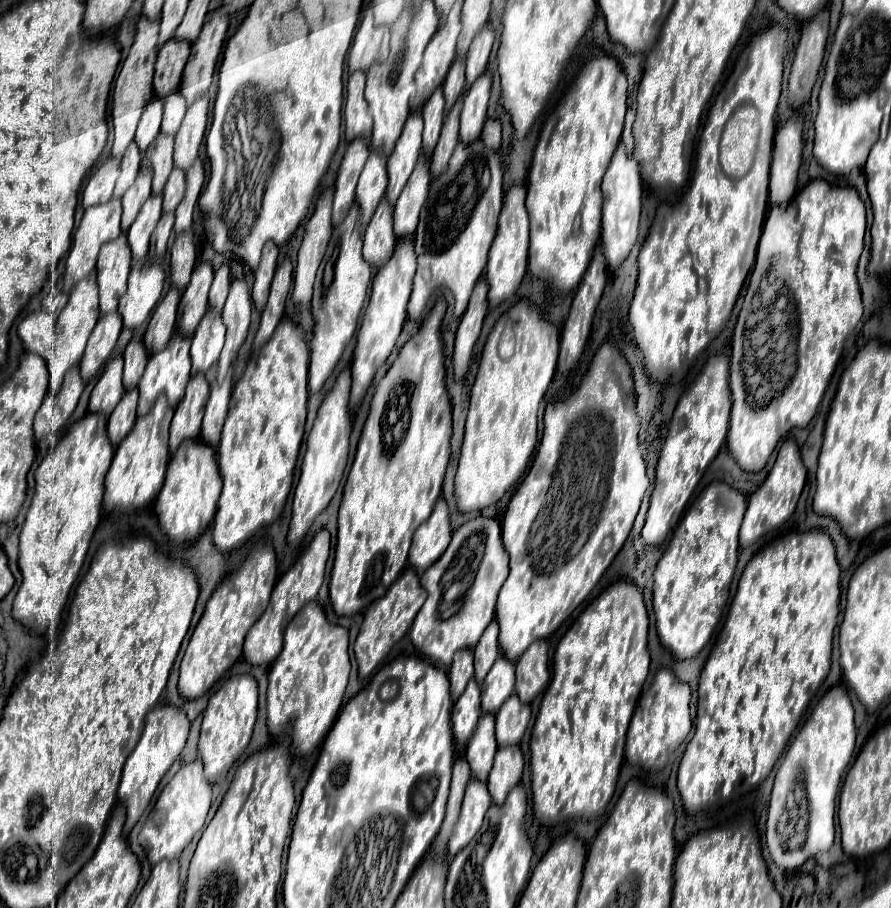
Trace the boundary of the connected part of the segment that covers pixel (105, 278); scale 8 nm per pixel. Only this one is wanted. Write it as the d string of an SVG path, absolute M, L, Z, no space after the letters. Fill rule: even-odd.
M125 233L119 239L107 243L97 261L97 285L99 285L99 315L117 311L119 297L127 291L127 277L131 269L131 251L127 247Z

